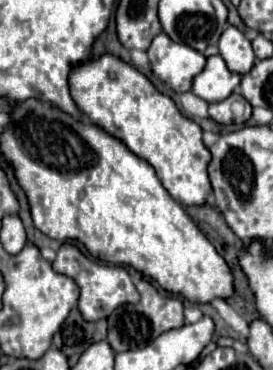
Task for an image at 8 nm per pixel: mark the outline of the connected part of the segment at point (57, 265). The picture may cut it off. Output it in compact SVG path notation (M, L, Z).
M62 244L56 252L56 260L52 268L58 274L64 274L72 278L78 288L80 288L80 300L78 300L78 310L86 322L96 322L100 318L108 318L118 306L122 304L136 304L140 300L138 290L132 284L130 274L122 266L108 266L108 264L98 264L90 258L86 258L74 244Z

